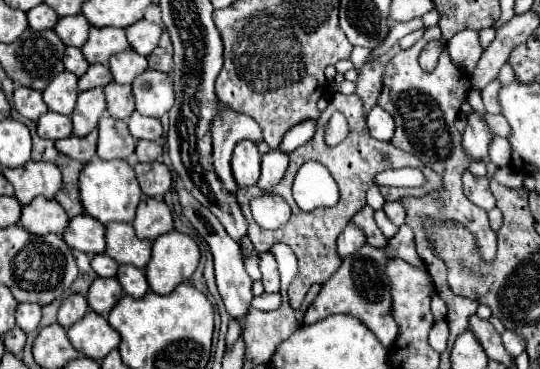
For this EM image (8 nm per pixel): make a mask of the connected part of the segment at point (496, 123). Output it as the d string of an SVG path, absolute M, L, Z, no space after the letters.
M486 115L486 119L488 119L494 133L498 133L502 137L510 135L510 125L506 125L506 119L502 115Z

